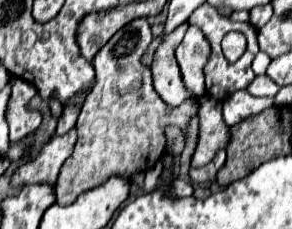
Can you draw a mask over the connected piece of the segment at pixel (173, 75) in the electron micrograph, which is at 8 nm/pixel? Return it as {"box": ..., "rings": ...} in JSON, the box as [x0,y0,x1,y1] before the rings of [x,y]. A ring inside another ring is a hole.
{"box":[151,21,193,107],"rings":[[[185,21],[183,25],[179,25],[179,29],[167,33],[167,37],[163,37],[163,43],[157,47],[153,55],[151,71],[155,89],[161,95],[161,99],[167,101],[167,105],[171,107],[179,107],[183,101],[193,99],[193,93],[183,85],[179,65],[175,61],[175,47],[181,43],[187,27],[189,23]]]}

